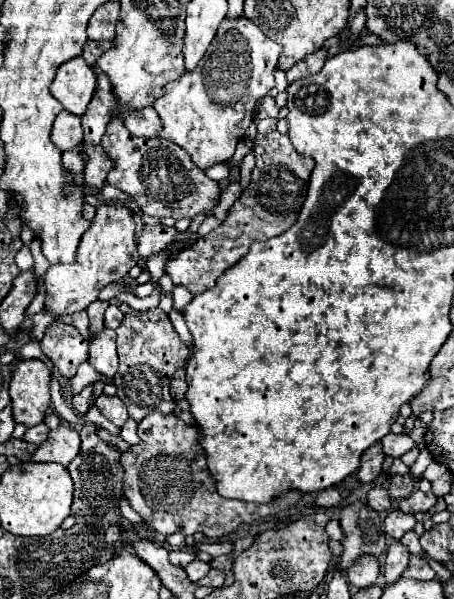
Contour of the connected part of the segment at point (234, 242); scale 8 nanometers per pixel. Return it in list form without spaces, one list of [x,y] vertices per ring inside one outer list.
[[[272,131],[268,135],[256,135],[254,157],[256,167],[250,185],[244,189],[242,197],[232,205],[226,221],[166,263],[164,271],[172,277],[174,285],[182,285],[194,295],[214,287],[214,281],[228,267],[240,261],[254,241],[268,241],[276,235],[282,235],[296,223],[306,199],[314,159],[298,155],[290,143],[290,137],[280,135],[278,131]]]

